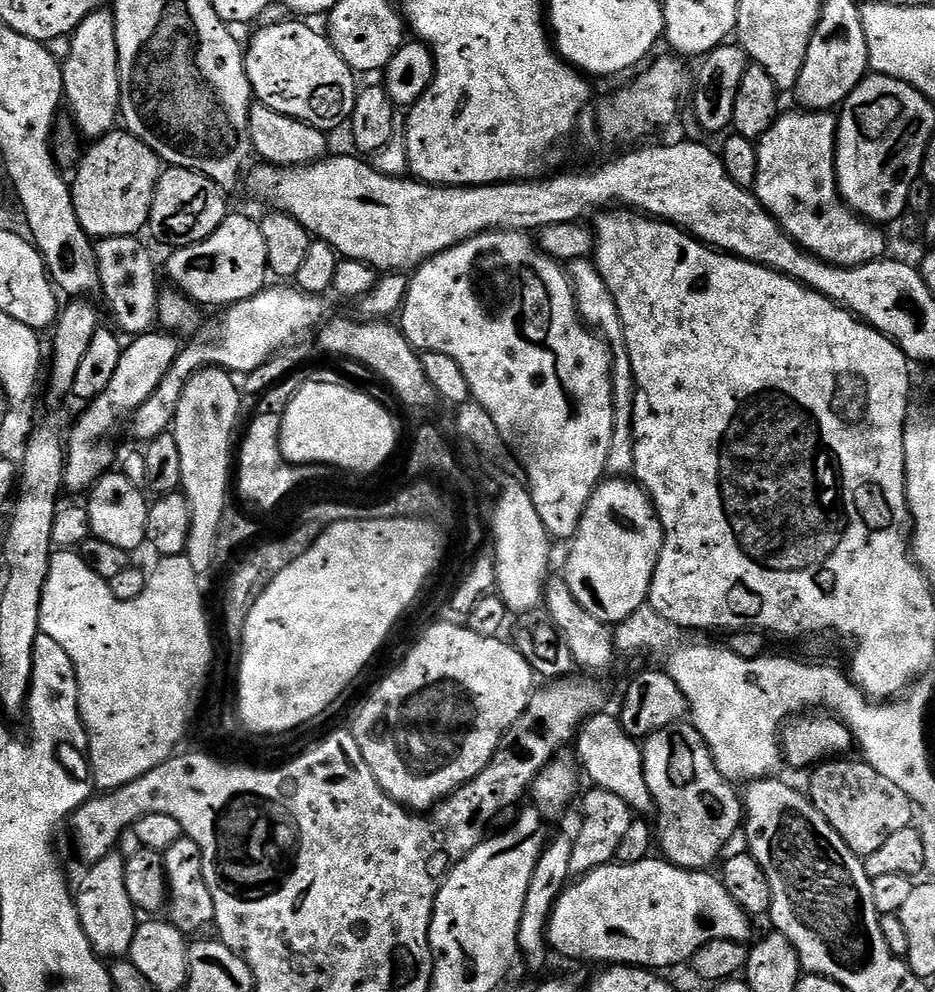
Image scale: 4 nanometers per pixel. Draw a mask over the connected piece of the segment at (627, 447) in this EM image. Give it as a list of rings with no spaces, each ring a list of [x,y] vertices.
[[[591,259],[569,260],[566,264],[568,281],[572,284],[572,290],[576,295],[576,309],[580,312],[580,319],[603,336],[608,347],[612,350],[612,393],[614,394],[614,442],[610,442],[610,458],[606,458],[608,467],[607,475],[612,478],[628,478],[633,475],[636,467],[636,441],[634,439],[634,417],[636,415],[636,373],[630,366],[630,354],[626,329],[620,321],[620,305],[614,302],[612,289],[606,286],[604,273],[598,271]]]

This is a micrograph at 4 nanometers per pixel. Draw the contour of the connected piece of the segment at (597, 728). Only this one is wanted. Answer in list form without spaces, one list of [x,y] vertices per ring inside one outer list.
[[[608,715],[592,716],[589,720],[584,721],[584,727],[580,729],[574,741],[574,749],[576,748],[577,752],[575,755],[587,779],[589,776],[595,787],[610,790],[610,794],[618,794],[618,798],[622,798],[632,807],[633,813],[655,813],[656,803],[650,794],[650,786],[646,786],[644,754],[641,745],[637,737],[626,734],[626,730],[620,725],[615,715]]]

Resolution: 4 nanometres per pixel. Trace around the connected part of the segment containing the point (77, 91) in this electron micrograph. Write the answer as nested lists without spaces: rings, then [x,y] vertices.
[[[107,7],[99,8],[97,12],[92,12],[77,27],[71,37],[72,45],[70,46],[70,58],[62,62],[64,69],[64,100],[66,108],[69,108],[71,119],[74,121],[74,127],[81,137],[88,136],[89,141],[99,140],[107,132],[113,131],[117,127],[118,117],[120,116],[120,67],[118,66],[118,42],[116,41],[116,18]]]

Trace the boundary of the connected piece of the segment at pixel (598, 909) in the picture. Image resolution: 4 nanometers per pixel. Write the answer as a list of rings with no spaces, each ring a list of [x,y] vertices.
[[[649,858],[633,864],[603,864],[569,883],[548,919],[548,943],[553,953],[561,952],[568,960],[585,960],[588,964],[601,966],[664,970],[660,968],[687,965],[692,956],[711,940],[747,941],[752,924],[738,902],[730,898],[719,875],[708,870],[680,868],[663,858]]]

